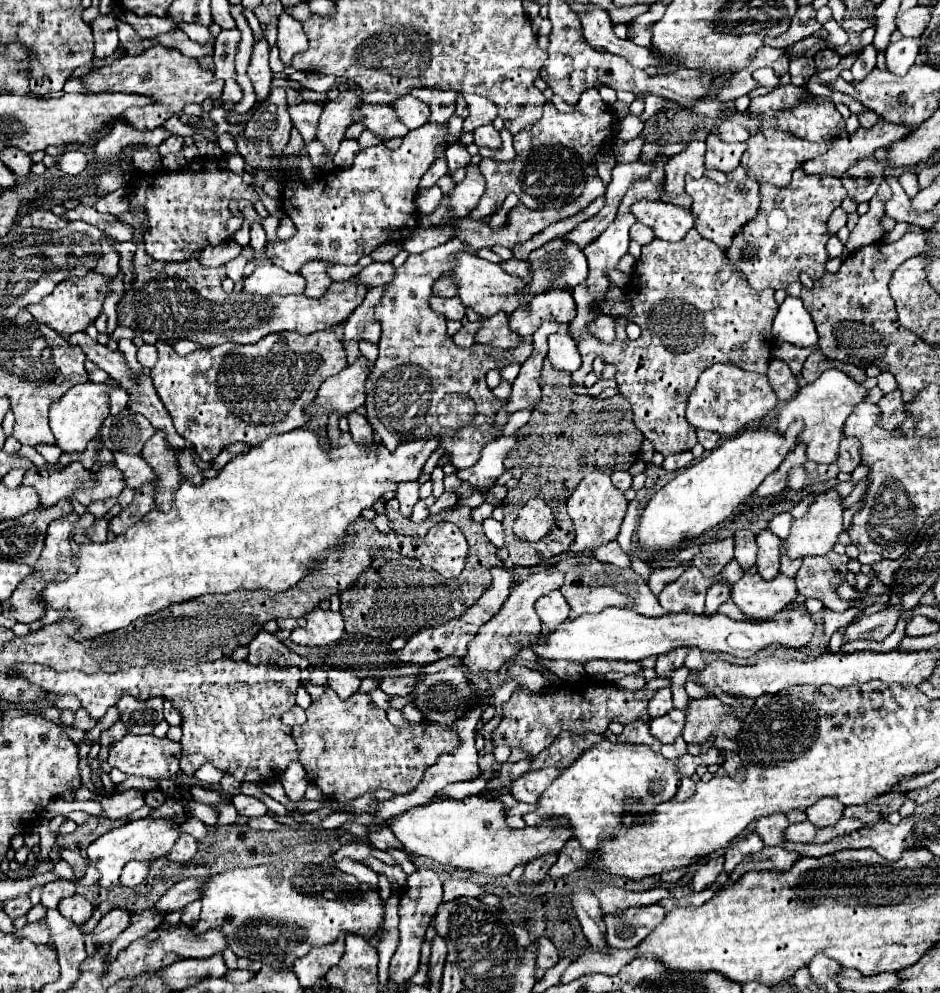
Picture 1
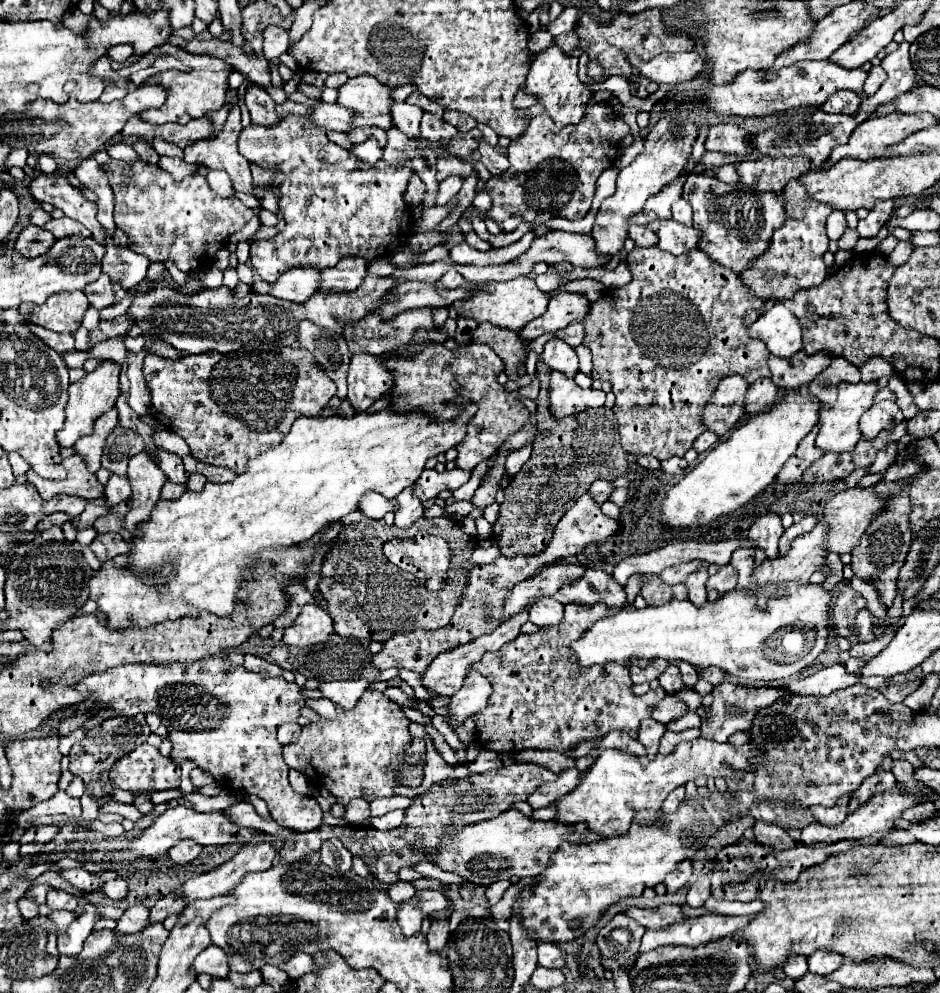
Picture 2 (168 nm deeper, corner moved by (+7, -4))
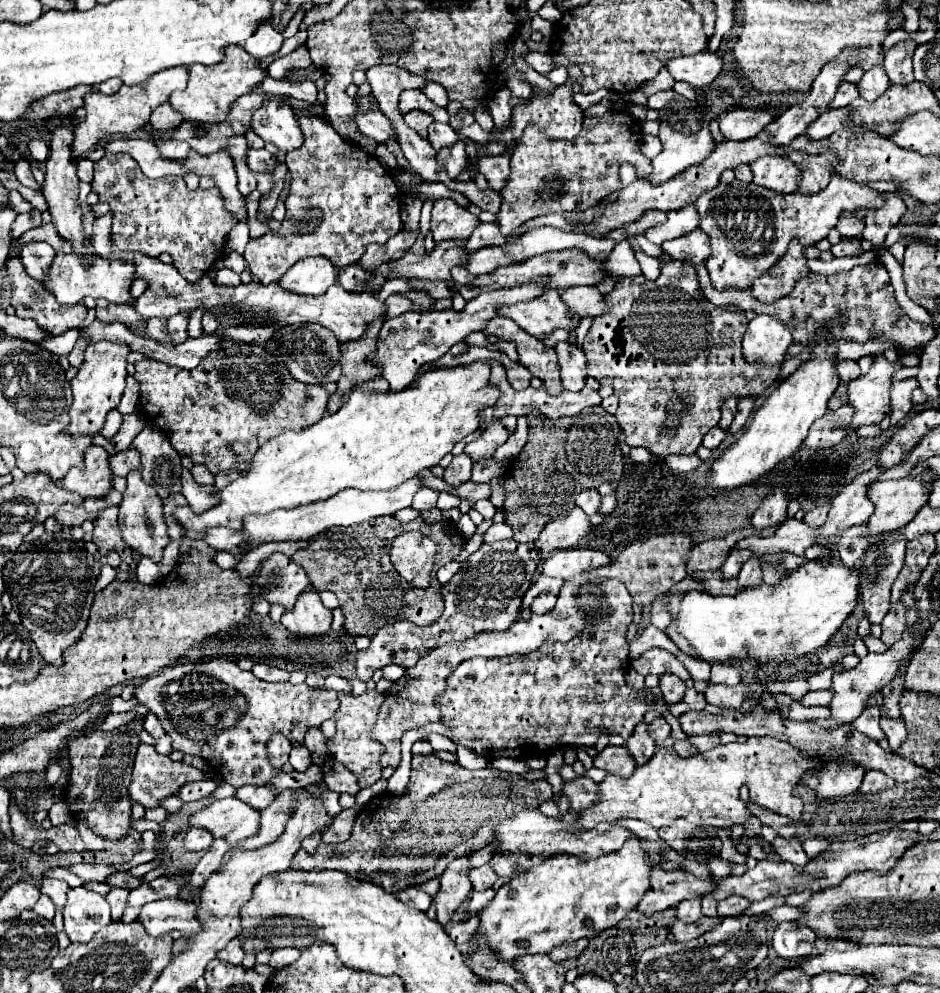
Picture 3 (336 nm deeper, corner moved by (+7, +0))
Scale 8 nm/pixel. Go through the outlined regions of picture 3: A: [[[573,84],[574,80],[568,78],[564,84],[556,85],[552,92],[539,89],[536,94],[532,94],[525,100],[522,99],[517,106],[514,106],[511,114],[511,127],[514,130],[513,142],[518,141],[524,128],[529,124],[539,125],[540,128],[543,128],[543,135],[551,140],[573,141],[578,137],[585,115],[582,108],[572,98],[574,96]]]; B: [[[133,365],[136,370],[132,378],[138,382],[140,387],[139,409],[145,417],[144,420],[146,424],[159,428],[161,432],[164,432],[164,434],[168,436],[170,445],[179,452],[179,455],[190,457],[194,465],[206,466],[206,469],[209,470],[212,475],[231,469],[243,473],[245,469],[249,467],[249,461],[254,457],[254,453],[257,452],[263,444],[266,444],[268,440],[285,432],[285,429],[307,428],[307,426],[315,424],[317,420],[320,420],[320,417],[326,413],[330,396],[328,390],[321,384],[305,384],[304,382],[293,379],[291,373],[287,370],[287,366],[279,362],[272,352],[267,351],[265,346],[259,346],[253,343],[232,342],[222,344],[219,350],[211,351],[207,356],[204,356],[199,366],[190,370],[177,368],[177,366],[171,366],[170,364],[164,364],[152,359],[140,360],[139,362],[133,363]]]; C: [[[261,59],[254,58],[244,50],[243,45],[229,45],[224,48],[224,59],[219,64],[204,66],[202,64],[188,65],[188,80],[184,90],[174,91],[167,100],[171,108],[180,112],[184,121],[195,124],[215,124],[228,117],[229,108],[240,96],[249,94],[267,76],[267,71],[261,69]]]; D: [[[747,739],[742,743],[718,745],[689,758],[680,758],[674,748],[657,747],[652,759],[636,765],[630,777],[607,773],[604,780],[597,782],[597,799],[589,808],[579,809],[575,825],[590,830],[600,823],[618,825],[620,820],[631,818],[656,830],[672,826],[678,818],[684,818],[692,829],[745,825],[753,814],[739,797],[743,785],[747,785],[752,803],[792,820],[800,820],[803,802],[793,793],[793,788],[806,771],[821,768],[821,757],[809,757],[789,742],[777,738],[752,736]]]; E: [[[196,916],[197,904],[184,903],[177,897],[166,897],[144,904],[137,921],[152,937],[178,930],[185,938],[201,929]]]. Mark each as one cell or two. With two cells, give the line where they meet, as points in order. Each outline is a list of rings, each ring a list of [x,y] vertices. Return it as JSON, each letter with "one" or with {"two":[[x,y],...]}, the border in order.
{"A":"one","B":"one","C":"one","D":"one","E":"one"}

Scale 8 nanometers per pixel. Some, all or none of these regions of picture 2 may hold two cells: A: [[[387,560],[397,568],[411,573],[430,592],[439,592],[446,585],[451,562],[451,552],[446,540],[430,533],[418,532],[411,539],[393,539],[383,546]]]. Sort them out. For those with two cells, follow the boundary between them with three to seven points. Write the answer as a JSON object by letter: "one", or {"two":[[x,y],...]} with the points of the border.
{"A":"one"}

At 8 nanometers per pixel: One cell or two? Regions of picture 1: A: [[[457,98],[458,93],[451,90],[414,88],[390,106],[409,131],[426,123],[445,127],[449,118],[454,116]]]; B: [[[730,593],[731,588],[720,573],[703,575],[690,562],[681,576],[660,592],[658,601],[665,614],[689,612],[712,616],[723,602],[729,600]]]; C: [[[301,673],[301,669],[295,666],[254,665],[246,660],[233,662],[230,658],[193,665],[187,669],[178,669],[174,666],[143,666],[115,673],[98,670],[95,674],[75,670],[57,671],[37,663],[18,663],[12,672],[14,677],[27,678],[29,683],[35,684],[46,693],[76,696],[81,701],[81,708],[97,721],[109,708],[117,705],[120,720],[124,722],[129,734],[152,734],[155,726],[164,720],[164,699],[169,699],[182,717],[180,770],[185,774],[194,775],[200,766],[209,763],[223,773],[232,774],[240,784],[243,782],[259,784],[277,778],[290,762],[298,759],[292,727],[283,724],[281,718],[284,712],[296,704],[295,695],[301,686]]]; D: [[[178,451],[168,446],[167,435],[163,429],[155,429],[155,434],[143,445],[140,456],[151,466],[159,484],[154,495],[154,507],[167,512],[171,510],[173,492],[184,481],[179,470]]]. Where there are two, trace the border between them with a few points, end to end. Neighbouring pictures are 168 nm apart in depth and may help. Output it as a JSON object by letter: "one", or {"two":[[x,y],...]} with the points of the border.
{"A":{"two":[[409,93],[420,99],[428,107],[428,122]]},"B":{"two":[[724,583],[715,582],[705,592],[703,612]]},"C":{"two":[[164,698],[161,696],[151,696],[147,699],[138,699],[126,694],[117,704]]},"D":"one"}

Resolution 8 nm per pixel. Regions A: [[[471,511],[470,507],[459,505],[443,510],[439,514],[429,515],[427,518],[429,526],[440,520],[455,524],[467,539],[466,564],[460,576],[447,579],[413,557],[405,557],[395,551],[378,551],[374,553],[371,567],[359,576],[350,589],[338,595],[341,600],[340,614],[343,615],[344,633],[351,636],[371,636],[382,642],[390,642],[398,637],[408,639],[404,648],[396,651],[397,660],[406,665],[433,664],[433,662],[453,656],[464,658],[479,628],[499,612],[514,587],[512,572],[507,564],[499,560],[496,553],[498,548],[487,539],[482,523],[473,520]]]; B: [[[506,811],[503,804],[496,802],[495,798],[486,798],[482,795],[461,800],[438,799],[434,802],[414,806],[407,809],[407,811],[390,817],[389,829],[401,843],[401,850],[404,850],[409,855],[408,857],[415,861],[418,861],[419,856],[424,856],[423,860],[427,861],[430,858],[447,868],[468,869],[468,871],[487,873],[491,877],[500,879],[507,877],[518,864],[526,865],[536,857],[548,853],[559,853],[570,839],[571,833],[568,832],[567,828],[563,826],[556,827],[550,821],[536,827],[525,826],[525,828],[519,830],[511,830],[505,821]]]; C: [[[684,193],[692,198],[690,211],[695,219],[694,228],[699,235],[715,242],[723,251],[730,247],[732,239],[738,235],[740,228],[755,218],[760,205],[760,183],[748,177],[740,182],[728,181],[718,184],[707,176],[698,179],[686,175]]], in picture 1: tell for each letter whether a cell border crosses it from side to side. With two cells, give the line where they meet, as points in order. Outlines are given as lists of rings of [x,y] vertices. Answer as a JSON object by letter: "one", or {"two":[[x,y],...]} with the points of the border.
{"A":{"two":[[502,564],[490,571],[489,586],[458,617],[436,626],[422,627],[408,639]]},"B":"one","C":"one"}

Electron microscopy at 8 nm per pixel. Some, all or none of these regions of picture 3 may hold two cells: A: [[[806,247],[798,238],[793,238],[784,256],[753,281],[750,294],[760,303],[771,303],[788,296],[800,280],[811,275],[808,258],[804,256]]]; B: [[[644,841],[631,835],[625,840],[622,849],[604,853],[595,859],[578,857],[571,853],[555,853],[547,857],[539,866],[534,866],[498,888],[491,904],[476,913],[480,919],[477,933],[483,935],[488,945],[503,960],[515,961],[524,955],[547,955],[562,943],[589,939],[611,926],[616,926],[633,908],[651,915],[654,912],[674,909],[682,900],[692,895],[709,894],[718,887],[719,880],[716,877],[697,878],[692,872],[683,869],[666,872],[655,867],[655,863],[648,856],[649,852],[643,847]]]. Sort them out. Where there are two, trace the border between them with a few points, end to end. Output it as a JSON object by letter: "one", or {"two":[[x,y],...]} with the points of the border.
{"A":"one","B":{"two":[[654,866],[650,873],[649,887],[635,907]]}}

